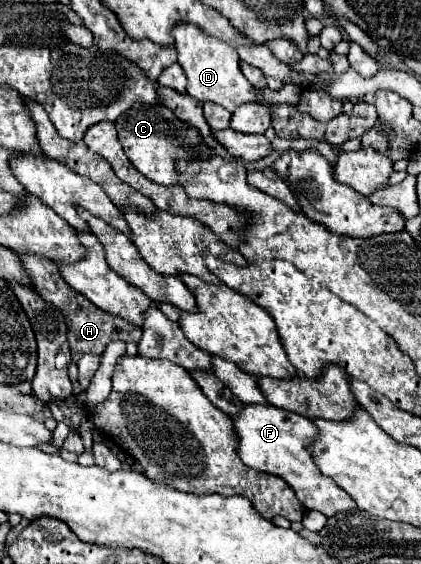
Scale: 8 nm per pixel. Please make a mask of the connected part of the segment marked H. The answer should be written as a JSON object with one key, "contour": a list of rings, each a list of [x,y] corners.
{"contour":[[[19,255],[19,259],[23,261],[29,277],[31,277],[31,283],[35,287],[35,291],[47,301],[51,303],[55,309],[59,309],[67,321],[67,341],[71,345],[71,355],[73,355],[73,361],[77,363],[81,355],[85,353],[93,353],[93,355],[103,355],[105,347],[111,343],[111,341],[133,341],[133,343],[139,343],[141,339],[141,329],[127,323],[125,319],[119,319],[119,317],[113,317],[113,315],[107,315],[105,311],[101,311],[99,307],[95,307],[91,301],[87,301],[81,293],[77,293],[75,289],[71,289],[59,267],[53,263],[53,261],[47,261],[39,255]]]}

